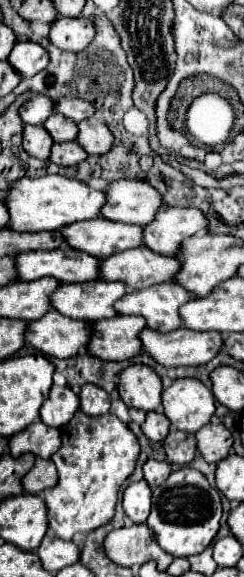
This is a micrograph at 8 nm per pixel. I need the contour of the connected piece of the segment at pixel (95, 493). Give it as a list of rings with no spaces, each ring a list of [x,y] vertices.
[[[81,411],[75,413],[75,417],[61,429],[61,449],[51,457],[57,471],[59,471],[59,483],[51,489],[45,489],[41,493],[45,505],[47,505],[47,517],[49,517],[49,527],[55,531],[57,537],[71,541],[75,533],[87,533],[91,529],[97,529],[105,523],[111,521],[115,513],[115,503],[117,503],[117,493],[123,485],[123,481],[133,473],[135,461],[139,457],[139,443],[133,431],[117,417],[111,413],[105,413],[101,417],[89,417]]]

